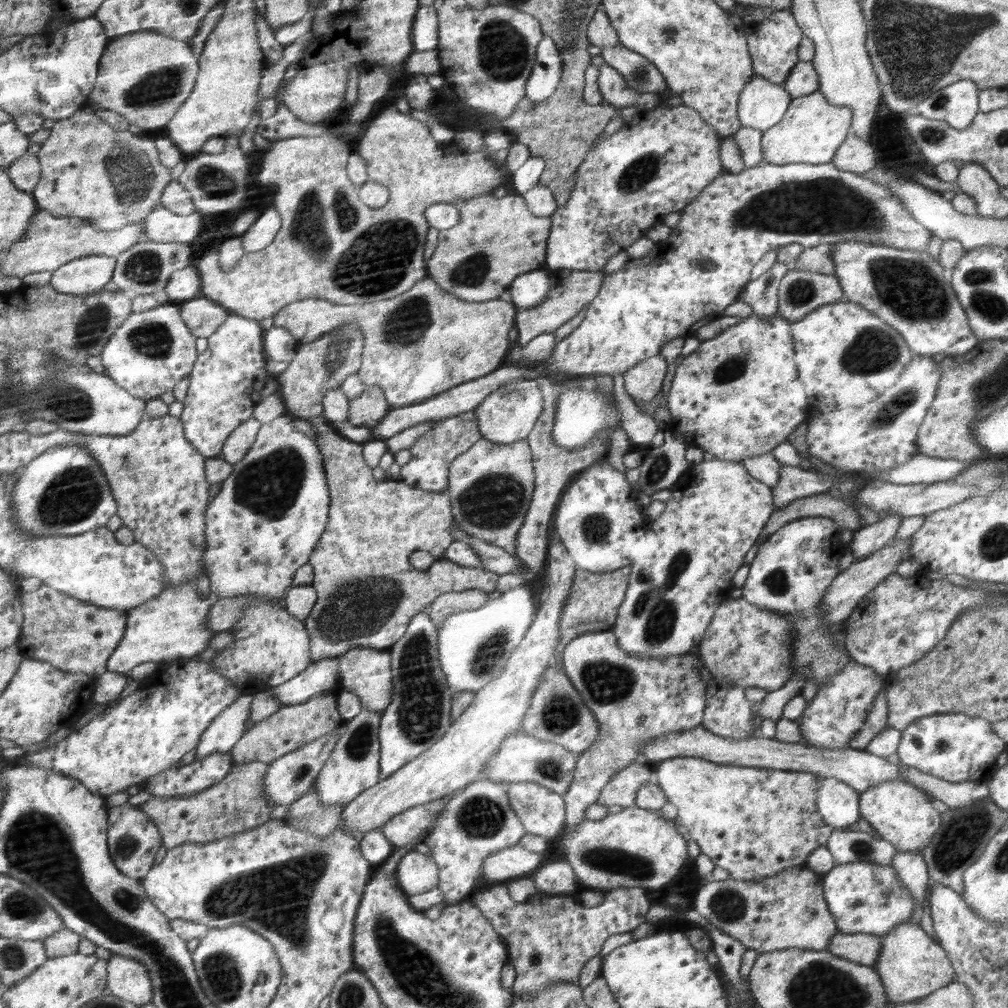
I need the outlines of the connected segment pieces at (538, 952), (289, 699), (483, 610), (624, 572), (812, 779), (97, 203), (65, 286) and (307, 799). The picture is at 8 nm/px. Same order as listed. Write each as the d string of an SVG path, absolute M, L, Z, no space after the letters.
M506 883L483 884L471 894L468 902L477 906L493 925L495 931L505 936L510 957L515 968L512 993L537 994L540 989L554 985L559 980L579 984L583 967L600 953L602 944L614 934L631 932L647 922L650 900L644 888L618 888L605 892L602 904L588 908L578 897L540 892L524 903L515 903L508 893Z
M337 657L314 660L306 670L286 683L272 687L271 694L280 701L281 707L303 704L324 691L338 689L340 683Z
M526 584L511 588L500 593L498 598L486 601L476 610L465 610L459 613L452 613L445 618L445 621L436 626L438 629L438 651L440 663L442 663L443 672L446 672L448 683L456 692L470 691L476 694L487 684L496 680L504 670L509 656L520 644L526 631L534 622L536 614L536 604L534 596L530 592L530 586Z
M630 565L605 573L591 573L576 569L571 591L565 600L563 614L560 615L559 629L562 638L559 640L559 662L564 647L573 638L589 632L608 631L612 628L618 616L618 607L623 603L625 592L629 588L630 571Z
M676 757L660 761L653 765L654 781L660 786L665 793L667 799L676 806L677 820L684 829L684 832L690 836L695 842L700 851L708 856L718 868L724 868L729 872L729 876L738 880L755 881L758 879L768 878L778 874L780 871L796 868L804 865L804 862L810 858L820 847L825 847L830 842L830 838L835 830L832 825L829 825L823 820L821 813L818 811L818 790L820 780L818 776L812 773L782 771L773 769L758 769L757 767L740 767L738 764L718 764L712 761L707 761L696 757Z
M93 106L78 111L71 119L58 121L39 156L43 163L43 179L33 192L39 208L46 208L56 216L87 218L110 233L145 220L162 203L163 191L172 181L170 169L159 159L155 140L150 135L115 129L95 113Z
M86 256L56 270L49 287L68 295L95 295L115 278L117 267L114 256Z
M313 789L290 804L287 815L282 819L286 820L288 825L314 836L330 836L340 824L345 804L323 806L319 793Z

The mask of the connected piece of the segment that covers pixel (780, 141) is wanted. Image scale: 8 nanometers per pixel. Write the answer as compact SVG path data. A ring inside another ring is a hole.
M817 90L811 95L793 98L782 120L763 130L761 145L763 160L768 164L831 162L838 148L845 142L853 120L853 112L847 106L834 105Z

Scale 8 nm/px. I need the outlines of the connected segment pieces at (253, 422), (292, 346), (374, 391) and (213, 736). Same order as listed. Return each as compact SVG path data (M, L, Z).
M255 418L243 422L240 427L235 428L223 444L222 458L233 465L239 463L254 446L255 439L258 438L258 432L261 429L261 421Z
M272 326L264 335L264 352L272 362L292 362L300 344L283 326Z
M379 386L365 387L363 393L349 401L349 420L352 426L376 426L390 410L385 392Z
M240 695L235 703L208 727L196 748L196 759L202 760L214 753L229 752L243 739L252 701L253 695Z

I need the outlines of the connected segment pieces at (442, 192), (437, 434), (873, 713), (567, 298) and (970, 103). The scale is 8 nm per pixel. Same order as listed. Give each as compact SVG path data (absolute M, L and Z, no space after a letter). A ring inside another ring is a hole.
M395 105L377 111L365 123L363 130L364 134L360 135L358 148L356 148L357 153L365 162L369 180L388 187L388 202L378 208L370 208L367 204L363 203L358 195L358 189L352 184L351 179L347 176L346 160L349 160L351 154L346 154L346 144L340 142L338 136L333 133L324 133L320 136L299 136L271 141L271 145L265 149L265 153L262 157L262 174L260 174L260 182L264 182L264 184L268 184L268 188L274 188L274 190L276 190L272 205L281 214L281 228L278 234L276 234L276 238L274 238L274 241L269 246L266 246L266 248L263 248L263 250L260 250L259 252L244 254L236 266L228 272L224 271L223 266L221 266L221 249L216 247L208 251L206 256L196 264L198 273L200 273L201 276L201 296L220 304L220 306L228 310L230 314L234 313L243 317L248 317L250 320L262 320L264 318L274 317L278 311L283 310L288 305L308 298L318 298L331 301L335 304L346 305L368 304L373 300L380 302L404 295L406 292L411 291L419 280L427 277L428 269L427 264L424 263L424 246L426 246L426 234L428 234L428 229L430 229L431 224L429 224L426 219L426 210L436 203L460 204L460 202L465 201L467 198L472 198L476 195L486 195L508 180L508 174L506 174L502 168L498 168L496 164L492 164L492 160L490 160L486 154L482 154L482 151L487 151L487 148L490 148L490 150L508 148L508 134L504 134L504 130L485 132L483 142L485 150L468 151L464 148L459 148L459 146L451 146L451 142L445 144L440 144L437 141L434 142L434 138L430 136L430 128L426 122L416 120L410 115L403 114L398 111Z
M473 410L445 419L436 419L431 431L423 434L409 448L411 457L400 469L399 478L412 488L437 493L446 492L450 486L451 464L482 438L478 417Z
M886 686L884 690L875 698L875 703L872 704L871 710L868 712L866 723L860 728L851 739L848 747L851 749L864 749L880 734L886 731L889 726L889 718L891 714Z
M603 270L596 272L587 271L550 271L552 276L550 278L550 284L552 286L551 294L548 295L548 300L544 304L540 304L536 308L521 309L518 314L518 344L524 346L526 343L530 343L532 339L542 335L544 332L553 333L558 331L563 324L566 324L568 320L574 318L583 311L584 308L588 308L595 300L596 296L602 290L604 272Z
M959 80L958 83L933 92L916 106L915 113L947 122L952 128L961 131L974 122L979 112L980 94L974 80Z

